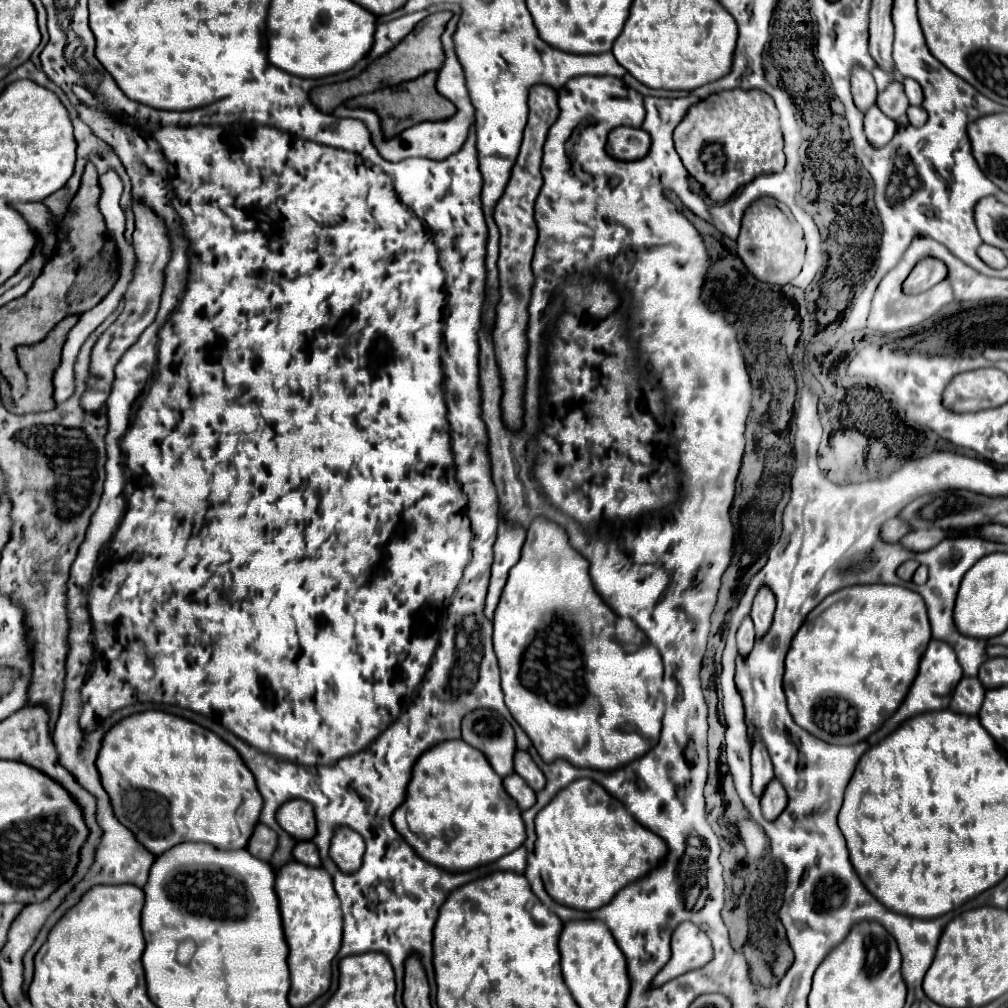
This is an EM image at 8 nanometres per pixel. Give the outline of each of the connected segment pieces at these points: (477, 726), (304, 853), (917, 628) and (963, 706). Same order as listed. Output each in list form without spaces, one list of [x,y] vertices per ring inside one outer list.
[[[478,708],[472,710],[462,720],[462,740],[488,756],[494,772],[498,776],[508,776],[514,772],[512,758],[516,750],[514,730],[506,718],[494,710]]]
[[[310,840],[296,842],[292,854],[294,854],[294,858],[296,858],[298,862],[302,862],[302,864],[308,864],[308,866],[320,866],[318,848],[316,848],[314,842],[310,842]]]
[[[864,584],[826,596],[824,604],[806,616],[786,654],[784,692],[794,722],[830,744],[858,744],[866,740],[902,704],[928,642],[930,624],[924,600],[908,588]]]
[[[962,678],[960,684],[954,688],[954,694],[950,700],[950,710],[976,716],[980,710],[980,704],[984,700],[984,692],[986,690],[978,678]]]

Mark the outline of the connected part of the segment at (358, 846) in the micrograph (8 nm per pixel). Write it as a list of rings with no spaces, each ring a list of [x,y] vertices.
[[[338,826],[330,842],[330,858],[344,872],[356,872],[362,866],[364,838],[348,826]]]

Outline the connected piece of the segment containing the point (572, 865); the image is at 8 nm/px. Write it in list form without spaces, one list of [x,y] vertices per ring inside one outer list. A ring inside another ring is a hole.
[[[590,778],[562,788],[536,820],[534,860],[540,866],[546,892],[560,904],[596,910],[626,884],[648,874],[666,854],[660,836],[632,818],[624,804]]]

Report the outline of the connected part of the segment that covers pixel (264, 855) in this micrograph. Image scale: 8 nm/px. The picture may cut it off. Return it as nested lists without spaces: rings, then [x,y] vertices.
[[[256,824],[252,838],[248,840],[248,852],[252,852],[252,856],[260,858],[260,860],[270,860],[272,852],[276,850],[276,832],[270,830],[266,824]]]

